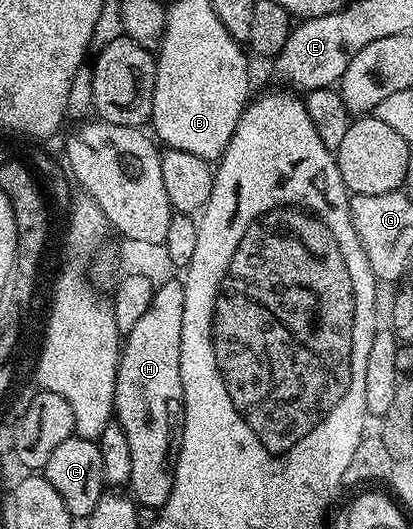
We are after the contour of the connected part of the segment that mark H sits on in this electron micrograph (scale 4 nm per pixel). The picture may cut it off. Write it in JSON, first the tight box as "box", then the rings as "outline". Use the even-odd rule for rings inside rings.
{"box":[114,280,186,511],"outline":[[[181,280],[159,284],[151,297],[148,311],[137,320],[135,327],[124,337],[120,345],[114,388],[114,417],[120,423],[120,427],[124,427],[124,436],[127,437],[132,450],[132,475],[128,489],[133,500],[143,510],[157,511],[164,503],[168,503],[168,495],[172,495],[176,459],[182,442],[182,424],[186,410],[186,406],[182,404],[180,379],[180,331],[184,327],[182,286]]]}

